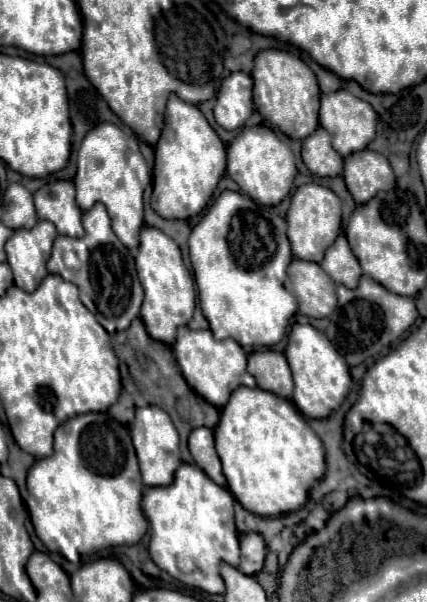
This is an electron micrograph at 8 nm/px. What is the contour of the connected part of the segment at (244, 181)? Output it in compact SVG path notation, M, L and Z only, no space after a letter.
M249 126L243 128L235 140L227 146L227 174L239 184L239 188L249 194L257 204L275 206L279 204L293 186L295 160L291 148L277 138L269 126Z

